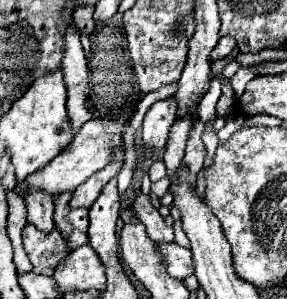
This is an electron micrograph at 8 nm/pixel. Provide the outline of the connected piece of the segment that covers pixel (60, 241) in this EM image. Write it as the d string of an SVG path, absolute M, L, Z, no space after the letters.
M26 224L22 230L22 238L24 238L24 250L36 274L50 276L52 270L56 268L56 262L60 262L60 258L64 258L70 252L68 240L60 232L44 234L36 226Z

